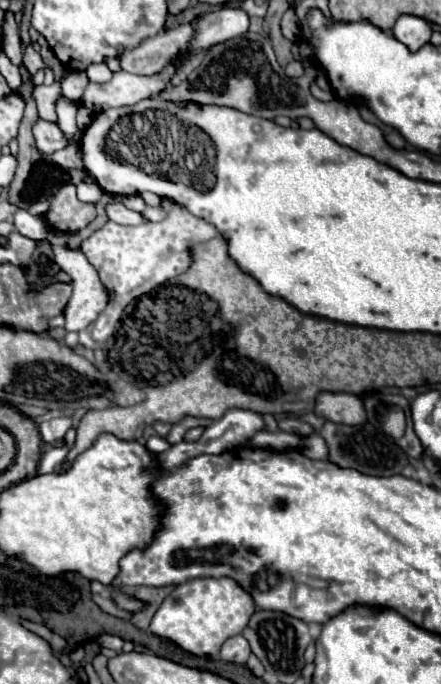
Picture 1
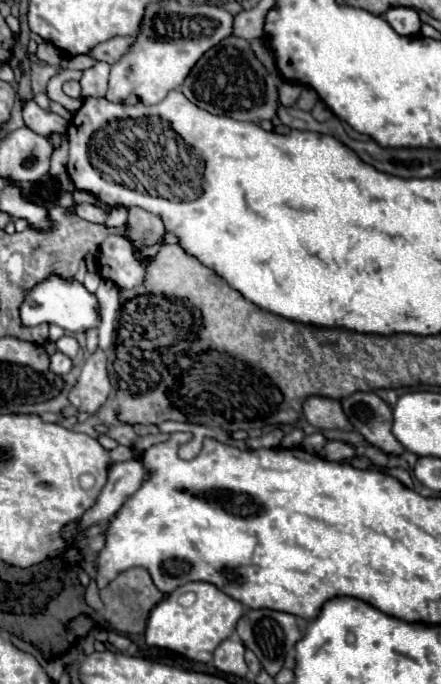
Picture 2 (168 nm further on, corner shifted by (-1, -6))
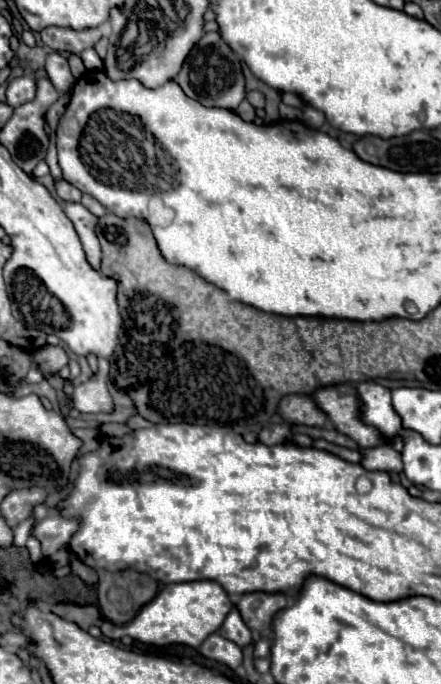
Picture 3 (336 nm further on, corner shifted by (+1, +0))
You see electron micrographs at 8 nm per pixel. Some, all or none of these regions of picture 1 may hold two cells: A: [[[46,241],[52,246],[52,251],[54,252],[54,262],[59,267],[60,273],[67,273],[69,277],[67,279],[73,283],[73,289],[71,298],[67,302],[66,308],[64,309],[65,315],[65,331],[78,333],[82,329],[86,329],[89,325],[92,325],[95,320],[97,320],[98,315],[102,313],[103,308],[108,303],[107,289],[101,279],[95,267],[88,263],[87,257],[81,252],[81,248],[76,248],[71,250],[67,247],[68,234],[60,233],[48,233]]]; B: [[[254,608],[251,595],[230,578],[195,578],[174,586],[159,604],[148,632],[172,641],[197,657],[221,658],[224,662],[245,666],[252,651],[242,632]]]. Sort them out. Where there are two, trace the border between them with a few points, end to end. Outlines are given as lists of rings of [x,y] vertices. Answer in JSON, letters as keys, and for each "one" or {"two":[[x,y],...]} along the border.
{"A":"one","B":{"two":[[241,634],[229,636],[219,646],[218,657]]}}

